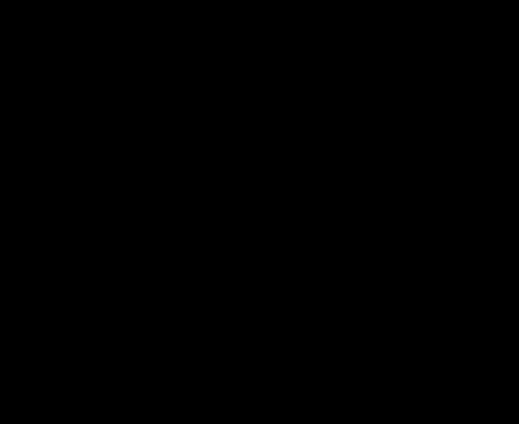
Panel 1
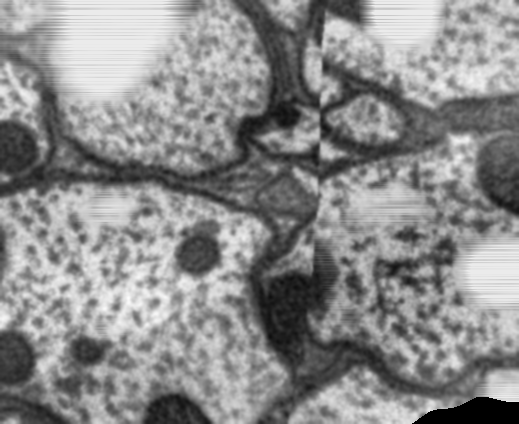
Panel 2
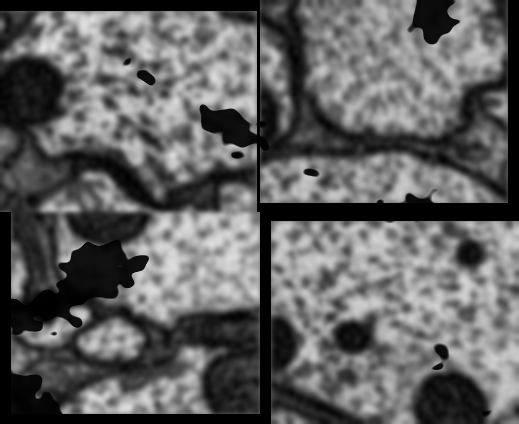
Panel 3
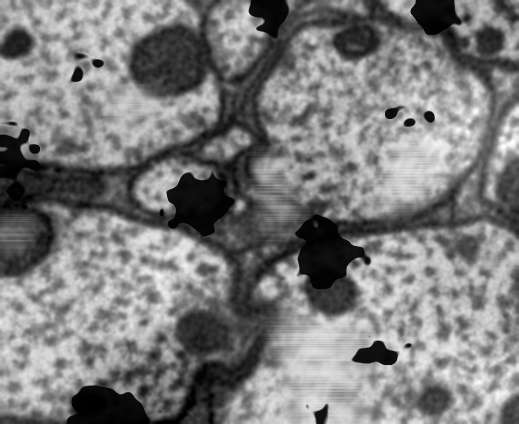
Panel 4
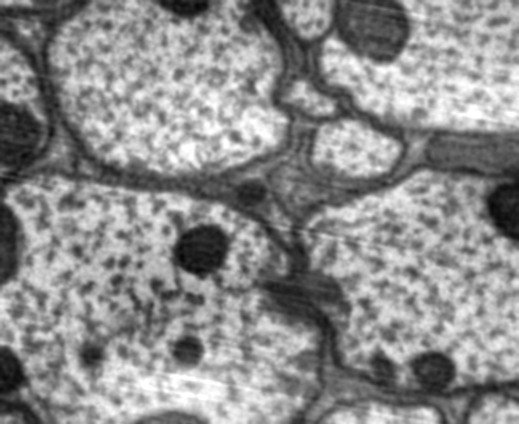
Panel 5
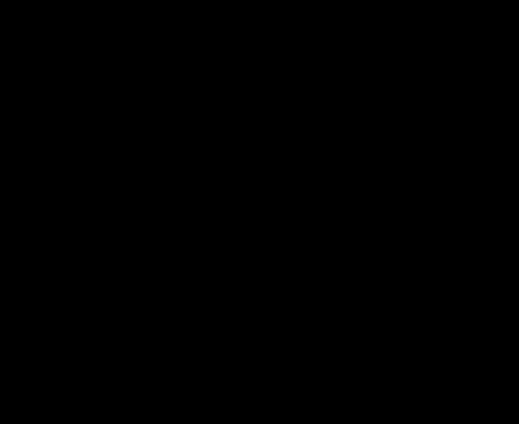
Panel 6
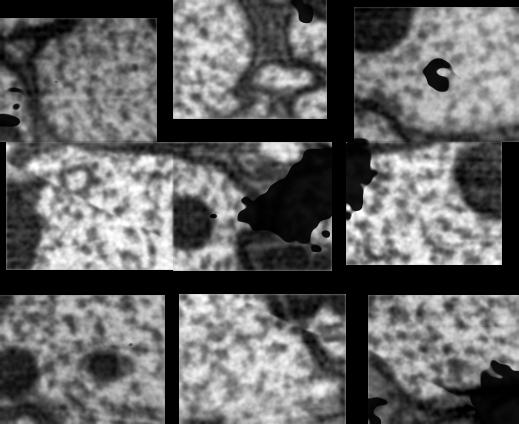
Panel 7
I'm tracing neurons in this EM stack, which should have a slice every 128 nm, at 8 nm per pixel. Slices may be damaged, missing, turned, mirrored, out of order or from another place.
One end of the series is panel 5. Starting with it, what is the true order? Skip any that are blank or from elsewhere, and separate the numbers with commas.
5, 4, 7, 2, 3

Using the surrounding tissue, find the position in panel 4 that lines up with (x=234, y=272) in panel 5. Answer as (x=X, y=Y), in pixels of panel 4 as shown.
(x=290, y=317)

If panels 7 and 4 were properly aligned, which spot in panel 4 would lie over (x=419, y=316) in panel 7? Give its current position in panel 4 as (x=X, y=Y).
(x=133, y=353)

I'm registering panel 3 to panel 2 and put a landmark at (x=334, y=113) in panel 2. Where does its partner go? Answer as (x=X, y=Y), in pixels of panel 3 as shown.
(x=86, y=336)

